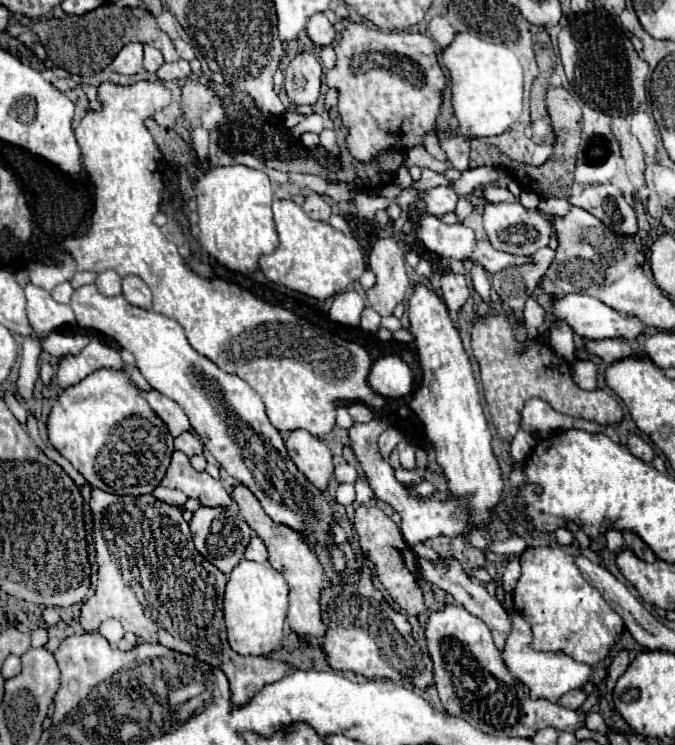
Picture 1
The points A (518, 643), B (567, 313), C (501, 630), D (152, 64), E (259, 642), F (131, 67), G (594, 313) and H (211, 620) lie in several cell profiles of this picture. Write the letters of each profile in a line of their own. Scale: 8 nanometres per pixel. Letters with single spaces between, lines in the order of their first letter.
A
B G
C
D
E
F
H

